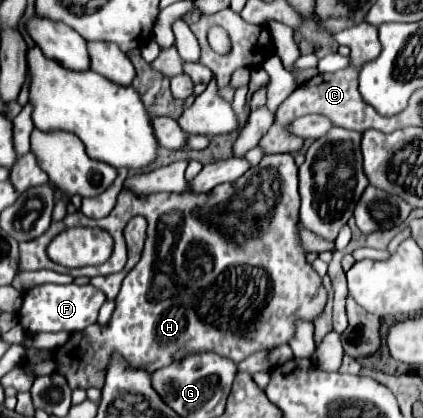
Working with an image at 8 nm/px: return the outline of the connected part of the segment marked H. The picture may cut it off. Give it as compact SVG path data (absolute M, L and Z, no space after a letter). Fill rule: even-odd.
M290 153L268 155L260 161L258 167L248 169L238 181L222 183L214 187L210 193L194 195L194 193L150 193L150 195L134 195L130 189L122 189L116 201L116 207L104 219L88 219L80 211L68 213L62 221L54 221L50 229L38 239L20 243L20 271L38 271L50 269L56 273L67 273L73 278L86 276L89 278L103 276L121 271L127 261L127 246L123 231L126 223L134 215L144 215L148 219L148 239L142 251L142 261L124 277L122 289L116 299L116 309L106 327L98 323L86 327L84 331L74 331L70 339L50 351L38 351L32 357L26 357L24 371L34 377L34 365L42 361L54 361L56 373L66 375L70 389L102 389L104 377L110 367L112 353L118 353L128 367L142 371L158 371L172 361L180 361L192 353L212 351L220 357L226 357L234 363L246 359L248 355L272 349L294 335L294 321L306 319L314 321L326 303L326 289L322 279L318 279L312 265L306 263L306 255L300 249L296 221L298 221L298 167ZM70 227L100 227L106 229L114 239L114 251L106 263L98 266L86 266L82 269L66 269L50 263L46 255L48 243L56 233L62 233Z

